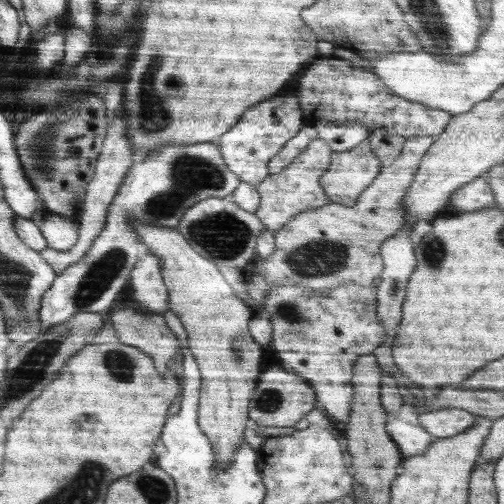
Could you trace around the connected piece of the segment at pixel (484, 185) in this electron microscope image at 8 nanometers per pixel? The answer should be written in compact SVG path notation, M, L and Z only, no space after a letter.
M485 176L483 178L474 178L474 181L460 186L450 198L450 203L460 211L465 212L496 207L492 189Z

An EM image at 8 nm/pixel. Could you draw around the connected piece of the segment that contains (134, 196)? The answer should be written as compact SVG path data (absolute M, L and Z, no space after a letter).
M219 140L202 146L162 148L139 158L112 203L108 223L90 252L65 270L45 294L41 314L44 330L67 322L80 311L110 312L114 302L129 291L134 269L145 252L142 237L132 222L140 220L140 224L178 228L194 205L212 197L231 198L240 182L224 160Z

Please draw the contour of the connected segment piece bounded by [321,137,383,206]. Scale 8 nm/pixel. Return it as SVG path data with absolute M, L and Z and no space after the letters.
M370 137L342 152L333 152L329 170L322 174L321 186L330 202L352 206L378 177L383 166L372 153Z

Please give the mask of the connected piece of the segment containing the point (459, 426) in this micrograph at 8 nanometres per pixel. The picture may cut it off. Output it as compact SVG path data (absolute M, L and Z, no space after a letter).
M444 408L420 414L418 424L437 438L448 438L462 434L476 424L477 415L460 408Z

